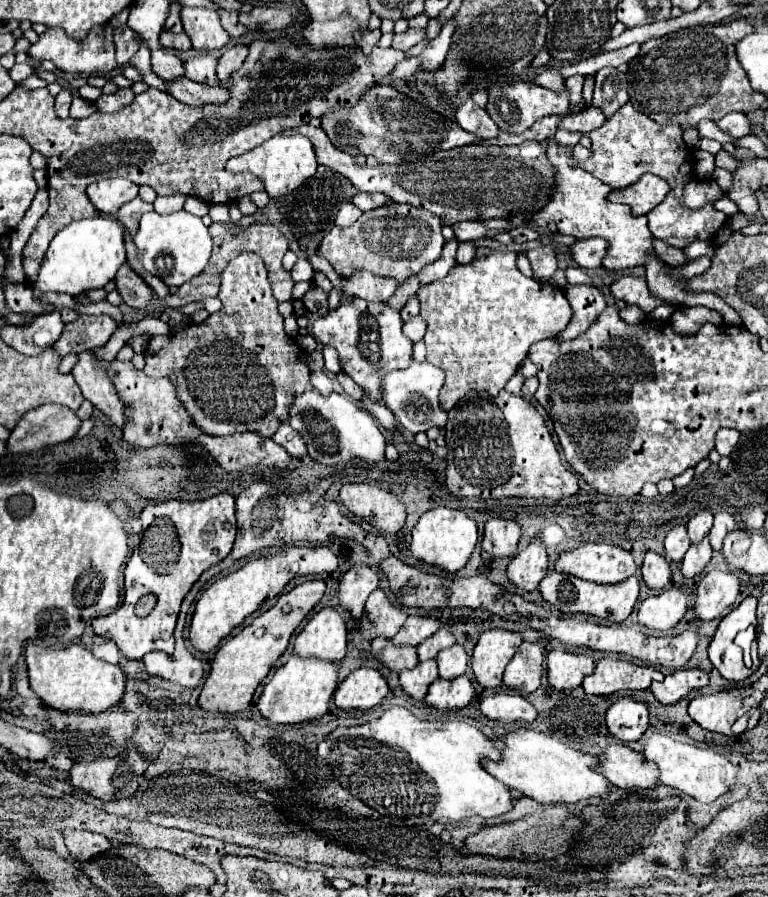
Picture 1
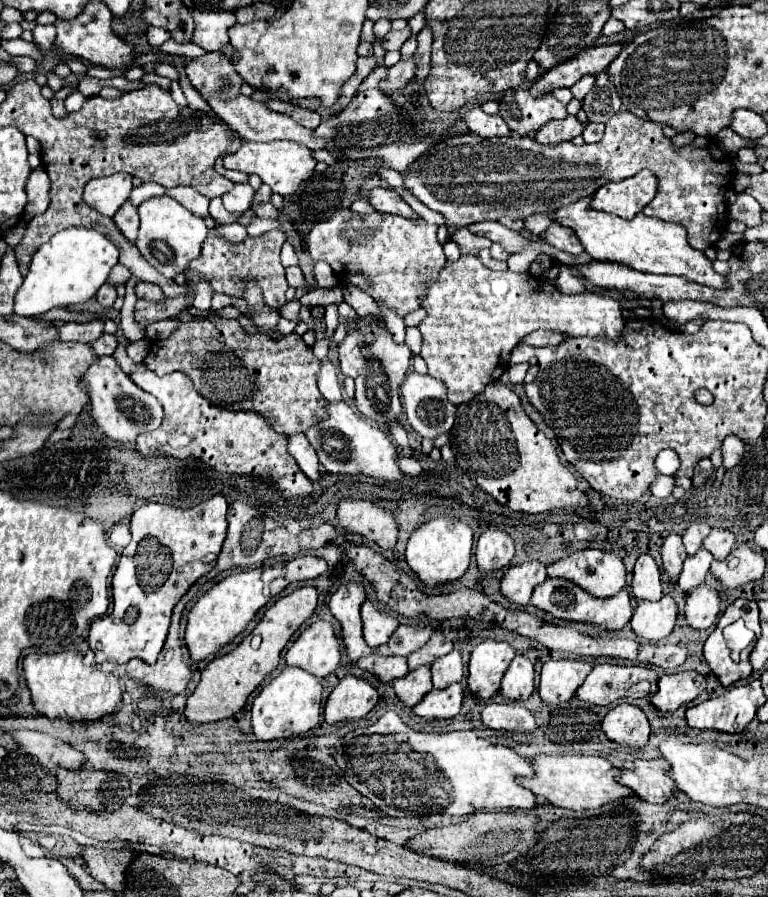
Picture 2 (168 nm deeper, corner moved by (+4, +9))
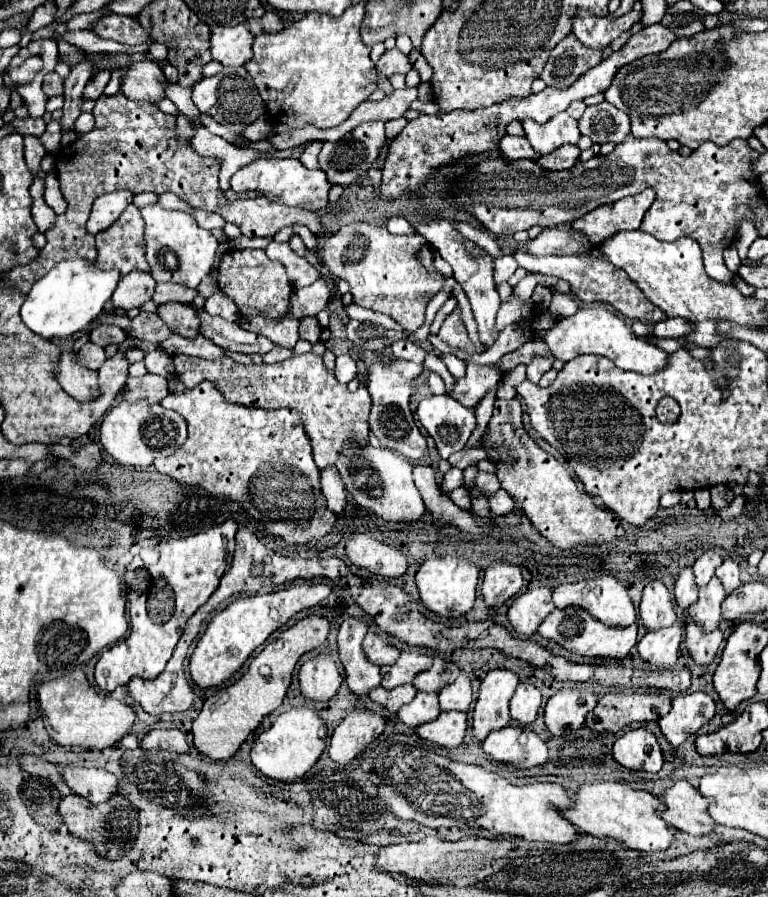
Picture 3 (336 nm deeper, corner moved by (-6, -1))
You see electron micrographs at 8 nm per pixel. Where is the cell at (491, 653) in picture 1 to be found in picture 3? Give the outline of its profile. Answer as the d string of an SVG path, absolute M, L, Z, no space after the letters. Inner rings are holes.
M490 669L486 673L472 717L474 735L478 741L482 741L492 729L500 729L510 723L508 705L518 681L518 675L510 669Z

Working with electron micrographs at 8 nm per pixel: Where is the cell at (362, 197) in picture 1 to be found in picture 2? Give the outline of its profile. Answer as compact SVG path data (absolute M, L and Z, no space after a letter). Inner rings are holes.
M372 189L368 193L368 201L376 207L376 211L400 215L406 219L418 219L418 215L412 211L412 207L394 189Z

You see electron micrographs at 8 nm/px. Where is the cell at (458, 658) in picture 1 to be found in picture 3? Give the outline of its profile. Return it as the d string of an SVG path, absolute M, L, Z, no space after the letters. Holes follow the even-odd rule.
M460 673L454 683L440 689L440 709L442 711L468 711L472 703L472 685L466 673Z

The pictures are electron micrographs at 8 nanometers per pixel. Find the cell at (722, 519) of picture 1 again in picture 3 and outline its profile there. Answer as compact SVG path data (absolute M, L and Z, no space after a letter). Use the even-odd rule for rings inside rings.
M728 557L724 559L724 563L716 569L716 577L722 581L726 593L734 591L734 587L738 587L742 581L740 581L740 567L738 567L738 561Z

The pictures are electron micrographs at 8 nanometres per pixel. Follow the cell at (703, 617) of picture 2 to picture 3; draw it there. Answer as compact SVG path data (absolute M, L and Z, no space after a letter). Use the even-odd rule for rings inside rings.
M700 623L686 625L686 647L698 665L708 665L714 659L722 639L724 637L722 637L720 629L714 629L708 633L708 631L704 631L704 627Z

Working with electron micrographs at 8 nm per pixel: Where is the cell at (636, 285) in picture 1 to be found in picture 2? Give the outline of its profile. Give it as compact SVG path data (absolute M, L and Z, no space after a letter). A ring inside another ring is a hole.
M462 255L454 263L446 263L440 271L438 279L426 287L426 299L422 307L428 311L428 317L420 323L420 333L424 339L422 359L428 365L432 377L440 379L448 387L448 399L456 405L470 401L478 395L488 383L498 381L500 375L508 369L510 351L532 331L548 329L564 333L566 337L598 337L618 341L624 328L622 309L618 301L598 293L582 293L582 295L564 295L554 283L540 281L530 273L512 273L512 271L492 271L482 265L482 261L474 255Z

